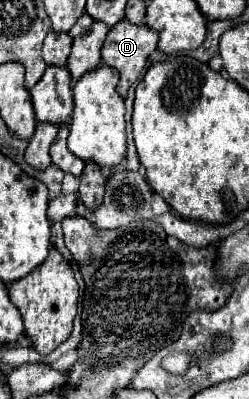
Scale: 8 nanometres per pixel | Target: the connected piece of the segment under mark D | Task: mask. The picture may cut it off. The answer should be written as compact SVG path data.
M129 21L117 23L109 29L103 43L103 63L119 71L117 93L127 95L127 89L139 79L149 55L157 49L157 33L145 25L131 25Z

